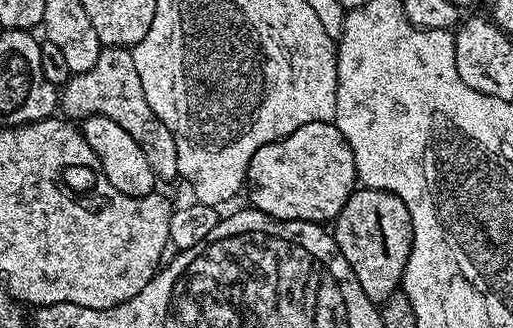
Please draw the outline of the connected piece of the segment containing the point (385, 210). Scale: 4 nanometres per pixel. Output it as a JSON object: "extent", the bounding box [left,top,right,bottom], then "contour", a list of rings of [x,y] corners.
{"extent":[332,189,412,305],"contour":[[[356,189],[333,220],[332,234],[338,251],[352,265],[352,273],[356,273],[356,281],[360,281],[360,289],[364,289],[366,296],[375,305],[392,298],[394,290],[401,288],[412,245],[412,221],[404,201],[390,191]]]}

